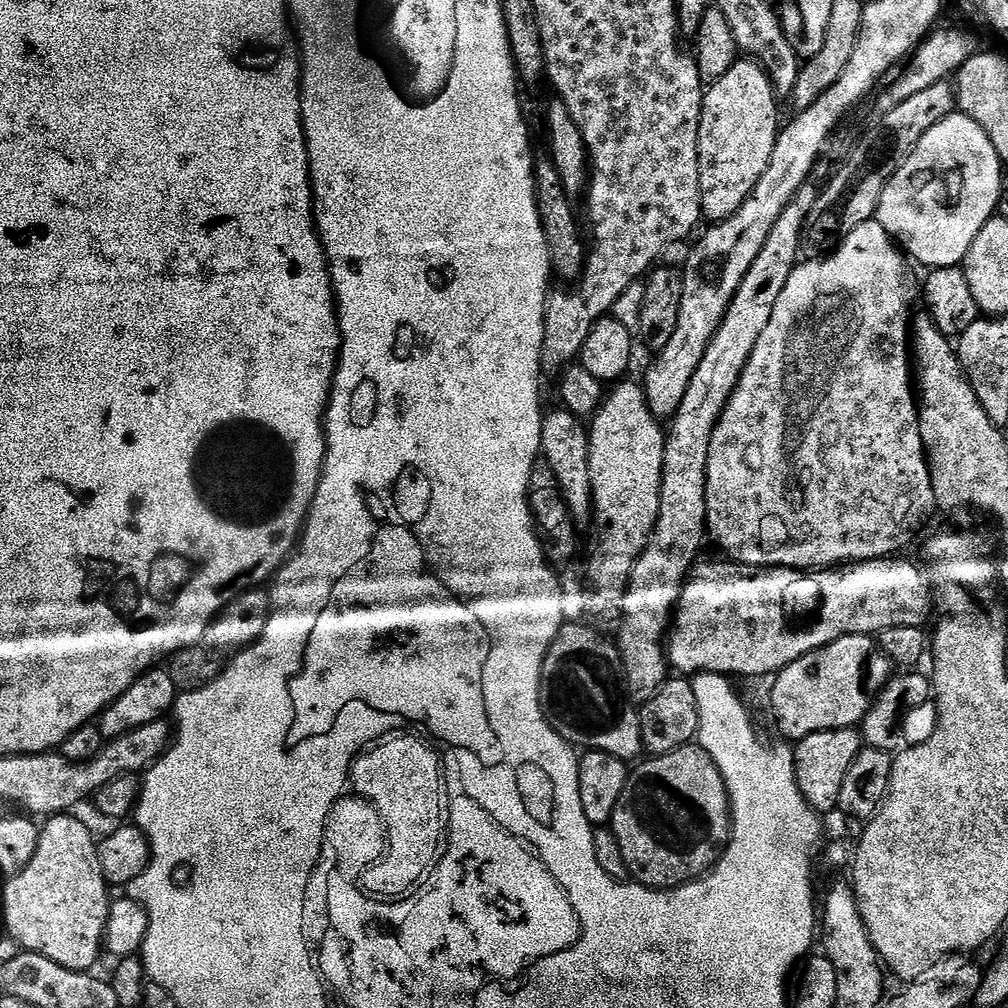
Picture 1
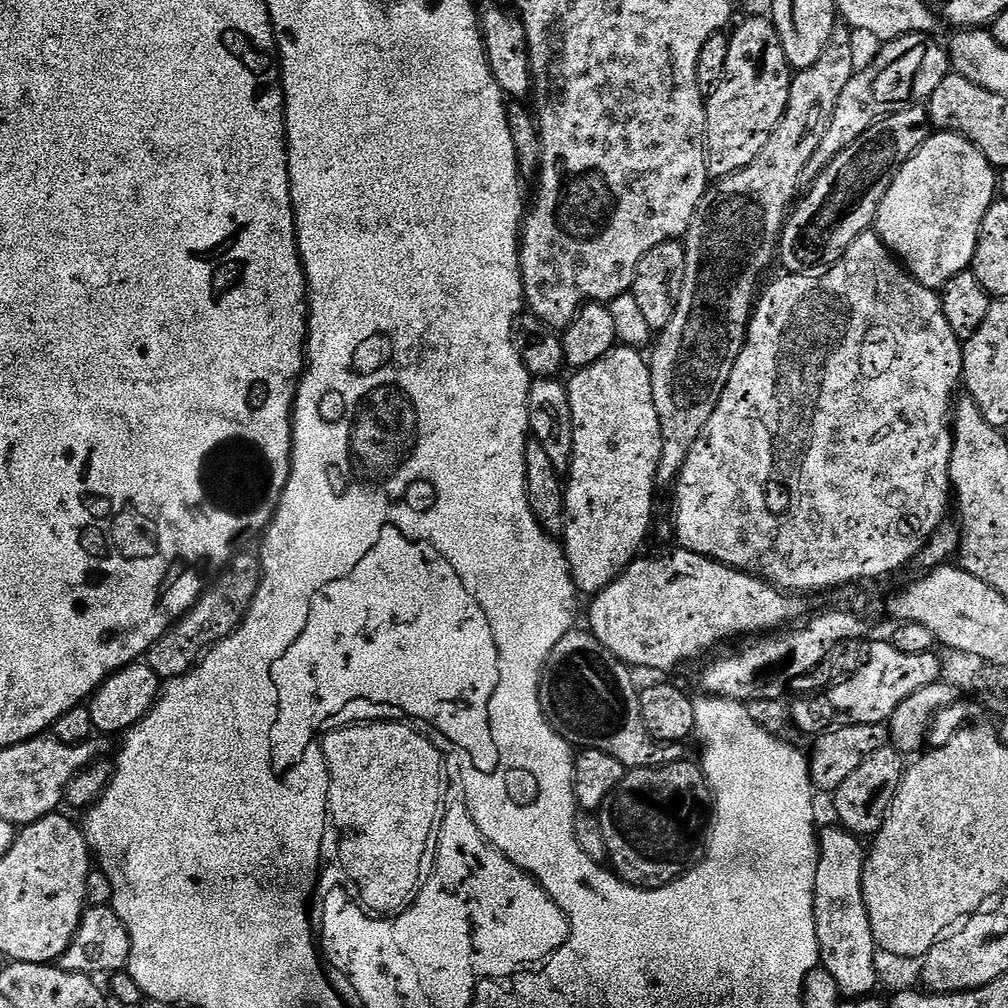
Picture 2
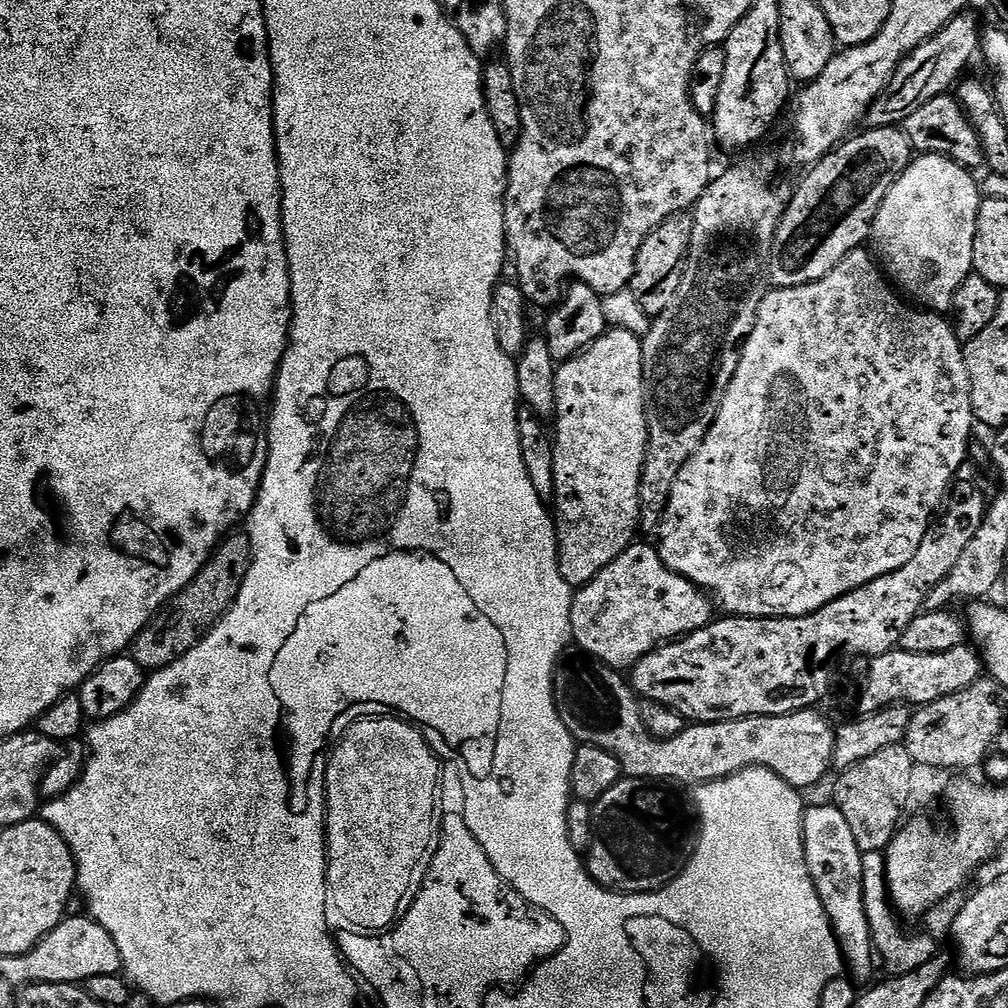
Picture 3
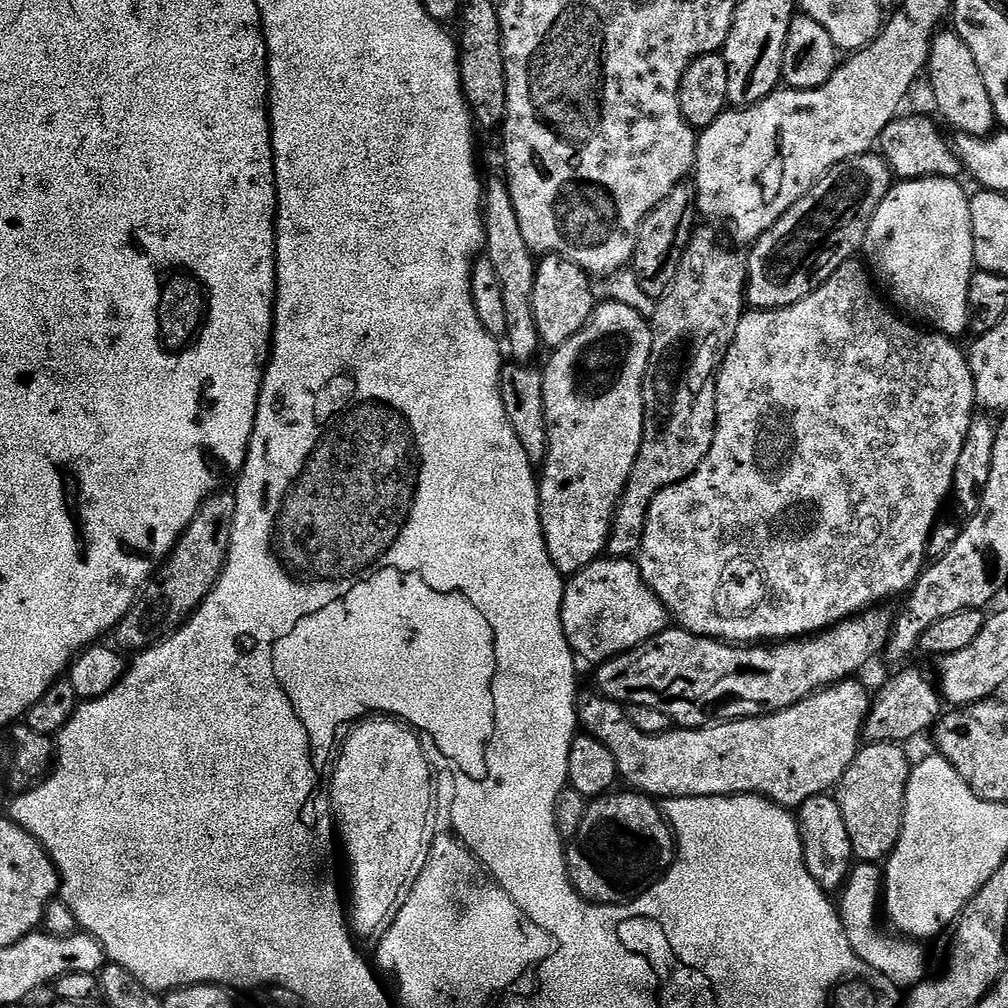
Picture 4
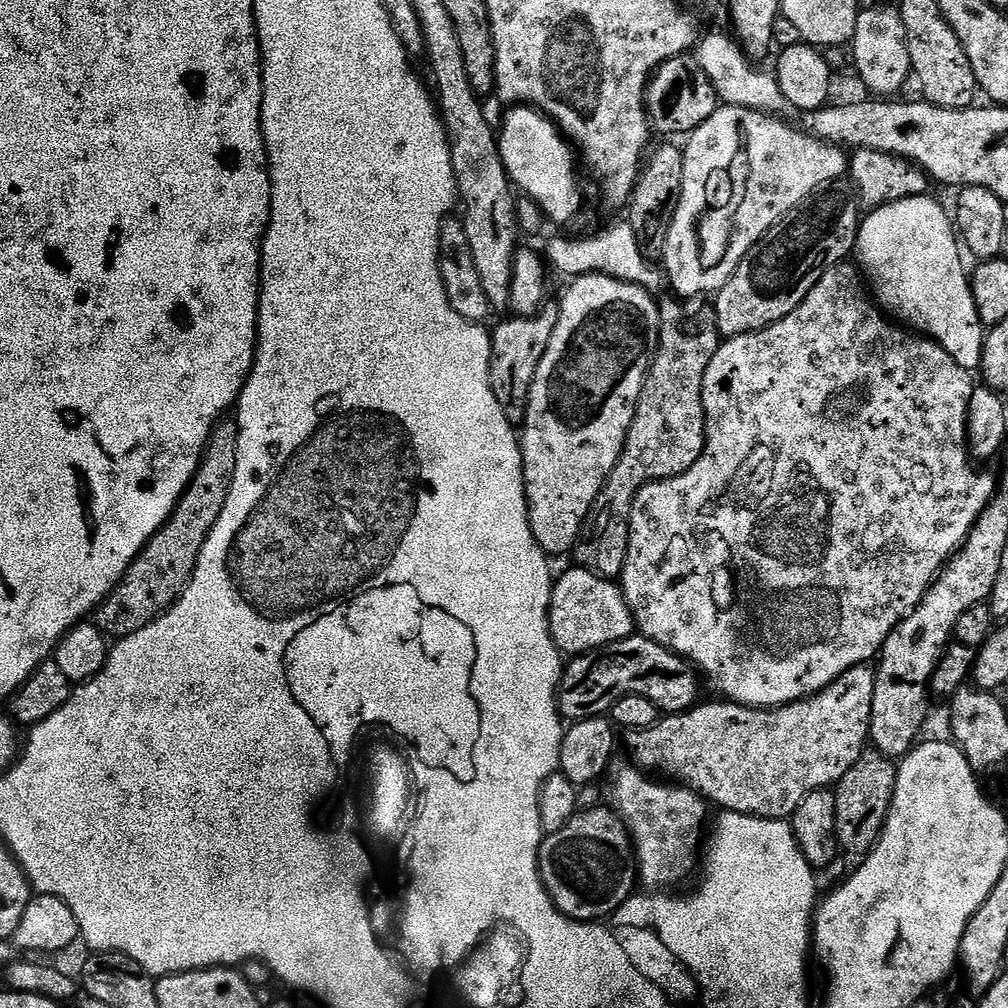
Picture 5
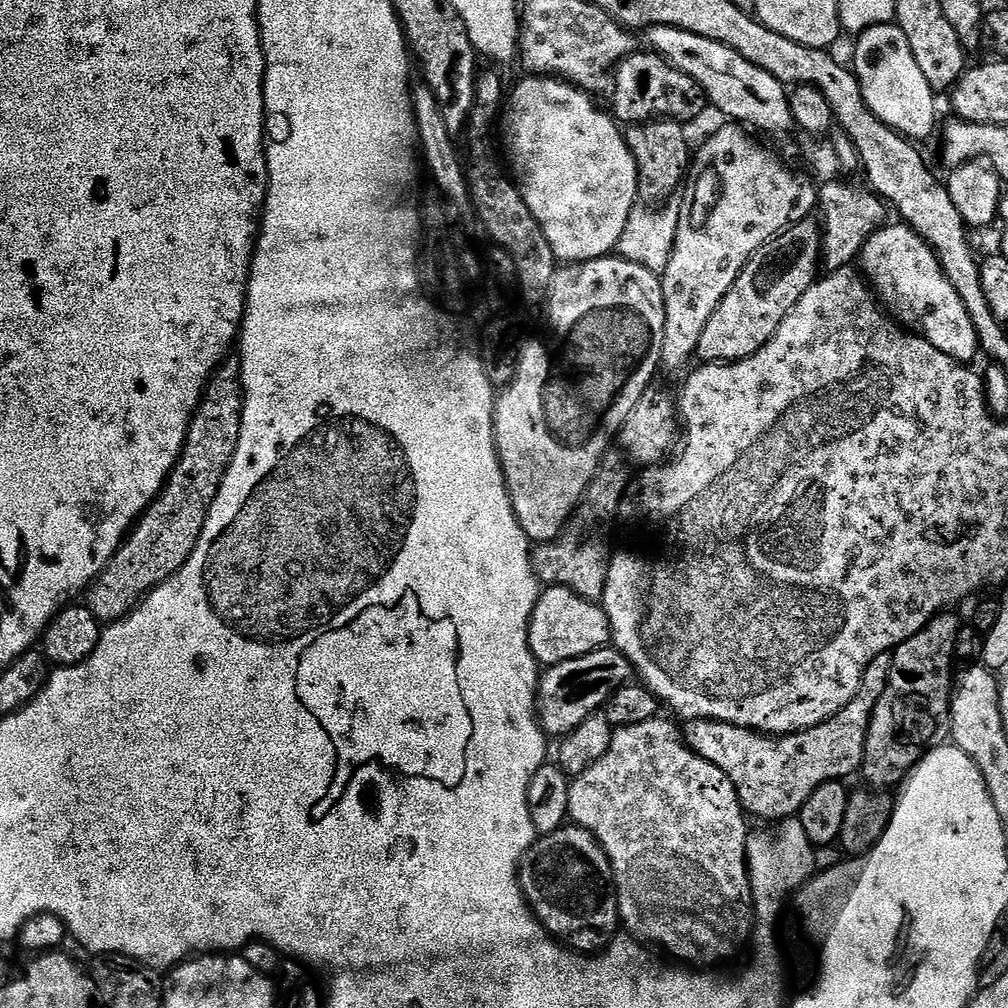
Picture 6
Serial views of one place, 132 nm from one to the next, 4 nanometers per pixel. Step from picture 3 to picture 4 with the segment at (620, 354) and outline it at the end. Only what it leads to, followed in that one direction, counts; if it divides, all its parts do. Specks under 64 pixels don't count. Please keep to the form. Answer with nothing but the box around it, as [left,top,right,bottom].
[538,302,652,578]

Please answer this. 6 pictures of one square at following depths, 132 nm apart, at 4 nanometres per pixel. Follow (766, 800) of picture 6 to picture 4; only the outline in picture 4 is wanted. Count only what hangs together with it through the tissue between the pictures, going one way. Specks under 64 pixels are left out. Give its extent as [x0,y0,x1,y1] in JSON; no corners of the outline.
[578,678,870,810]

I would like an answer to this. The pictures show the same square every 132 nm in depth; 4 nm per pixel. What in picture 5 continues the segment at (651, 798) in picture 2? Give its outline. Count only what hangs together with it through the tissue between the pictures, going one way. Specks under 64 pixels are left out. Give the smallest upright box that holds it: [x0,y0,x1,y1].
[539,807,638,922]

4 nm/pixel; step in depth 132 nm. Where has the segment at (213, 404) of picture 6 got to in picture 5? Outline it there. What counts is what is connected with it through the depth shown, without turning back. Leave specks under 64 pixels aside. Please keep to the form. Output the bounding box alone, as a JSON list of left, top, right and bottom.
[94,422,240,638]

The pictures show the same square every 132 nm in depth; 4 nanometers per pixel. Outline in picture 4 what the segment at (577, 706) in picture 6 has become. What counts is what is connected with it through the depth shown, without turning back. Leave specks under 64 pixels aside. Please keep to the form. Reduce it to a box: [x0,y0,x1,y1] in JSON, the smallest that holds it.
[595,606,893,728]

